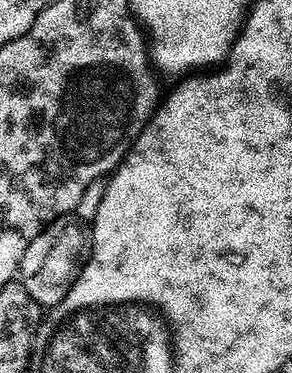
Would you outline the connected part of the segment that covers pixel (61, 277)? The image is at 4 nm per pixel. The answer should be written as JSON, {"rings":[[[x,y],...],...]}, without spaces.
{"rings":[[[72,217],[51,220],[40,230],[38,237],[34,237],[30,245],[26,245],[26,253],[22,257],[18,272],[19,282],[23,283],[30,297],[34,297],[34,301],[39,303],[41,308],[57,307],[62,297],[70,293],[74,281],[88,262],[89,254],[90,235],[83,222]]]}

